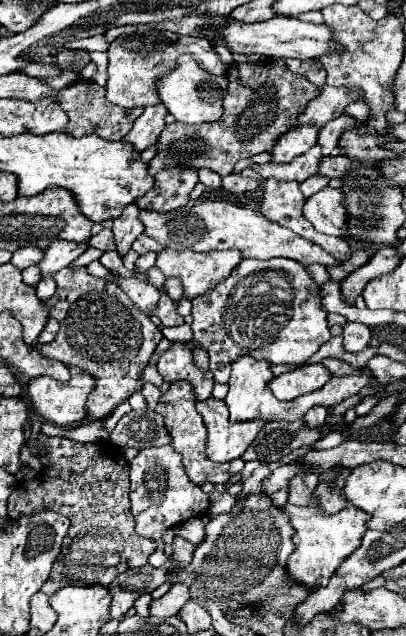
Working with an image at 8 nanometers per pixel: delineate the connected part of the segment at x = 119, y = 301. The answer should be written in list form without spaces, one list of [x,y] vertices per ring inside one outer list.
[[[71,268],[59,270],[57,274],[53,274],[53,280],[57,282],[57,298],[49,298],[44,301],[44,304],[49,307],[50,316],[59,320],[61,328],[53,342],[35,344],[33,348],[39,350],[47,358],[59,360],[63,364],[73,364],[81,368],[83,372],[91,374],[95,378],[95,388],[93,388],[93,394],[89,394],[87,398],[89,414],[85,416],[85,420],[91,422],[91,420],[105,418],[117,408],[119,402],[127,400],[133,392],[141,388],[141,384],[137,384],[137,378],[141,376],[141,370],[149,364],[149,358],[155,346],[159,344],[159,330],[151,322],[149,316],[145,316],[141,310],[133,310],[135,306],[127,294],[113,294],[107,280],[85,276],[85,270],[71,270]]]

